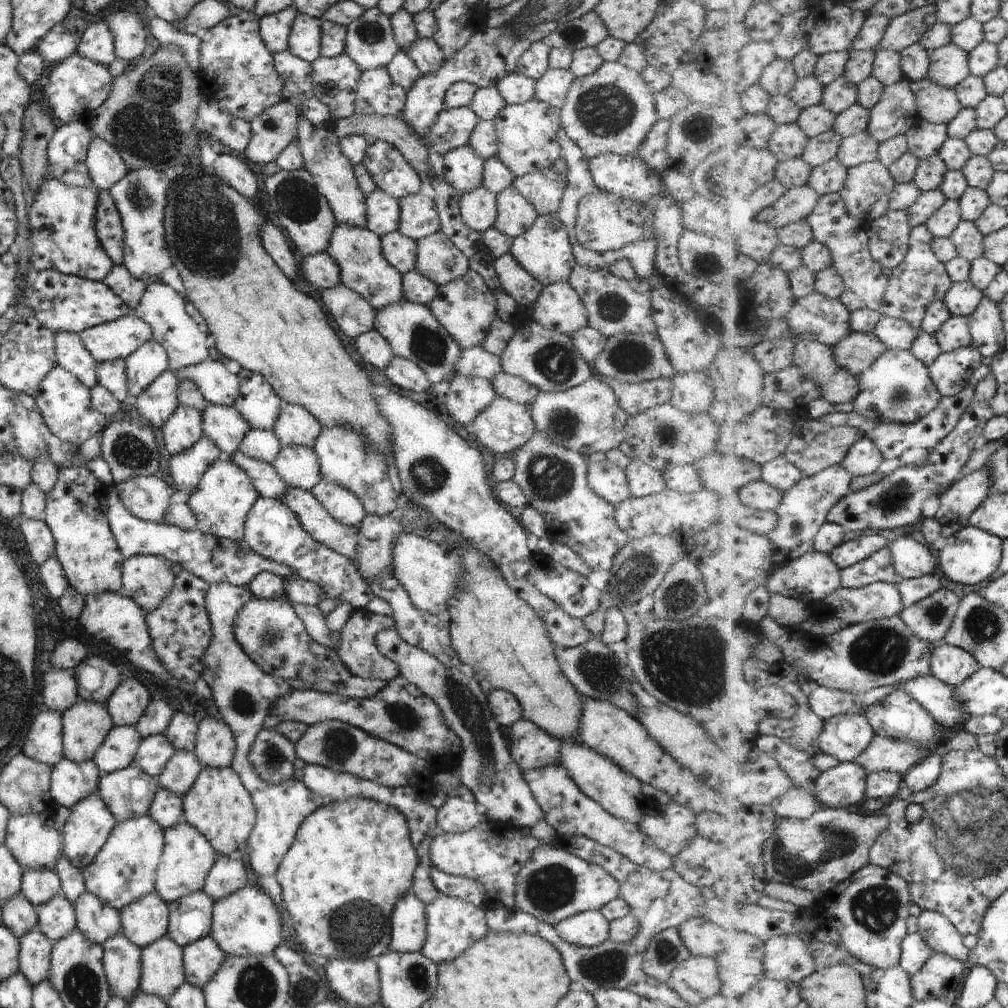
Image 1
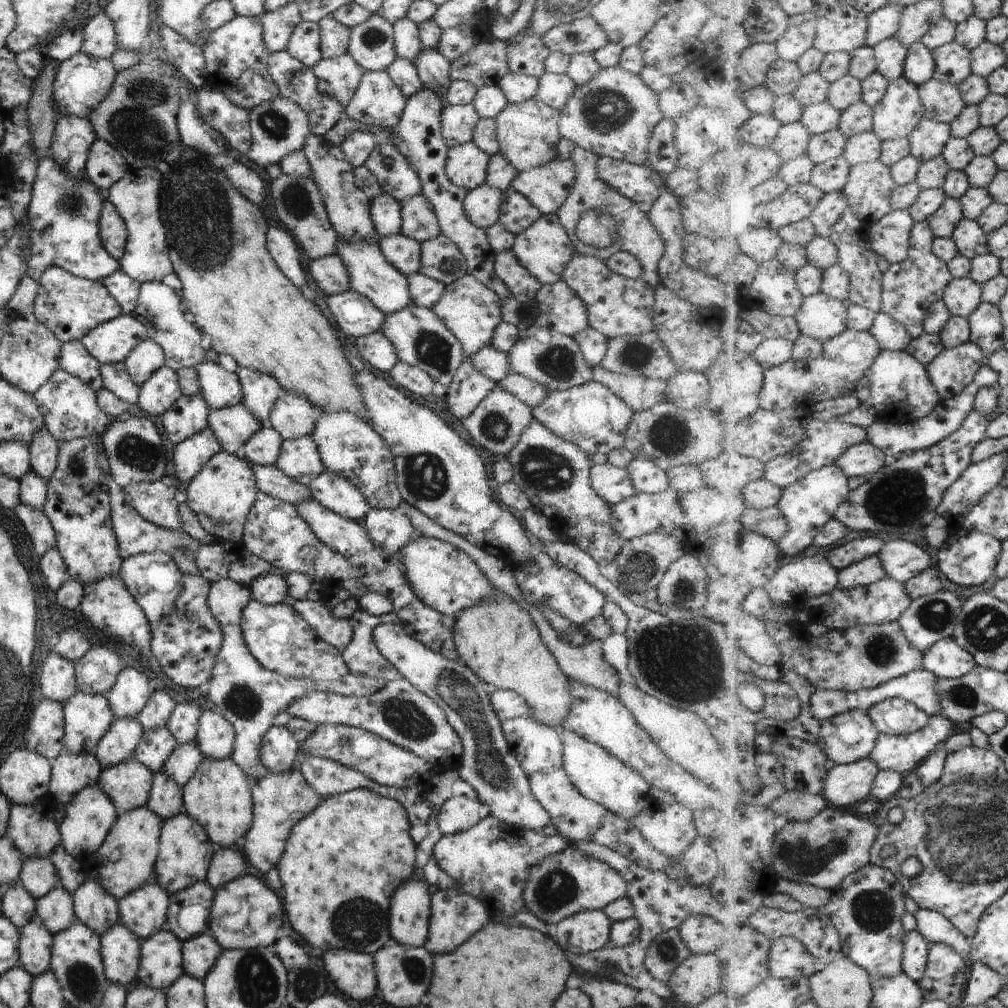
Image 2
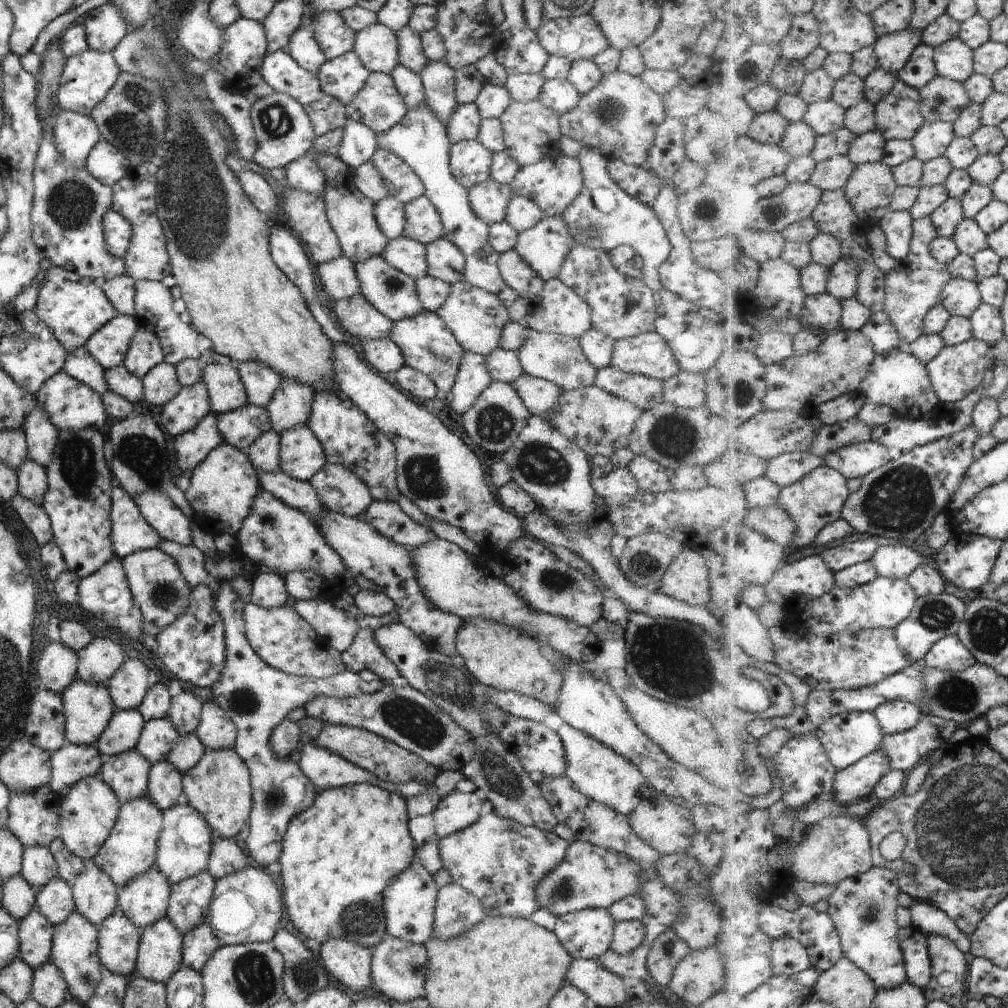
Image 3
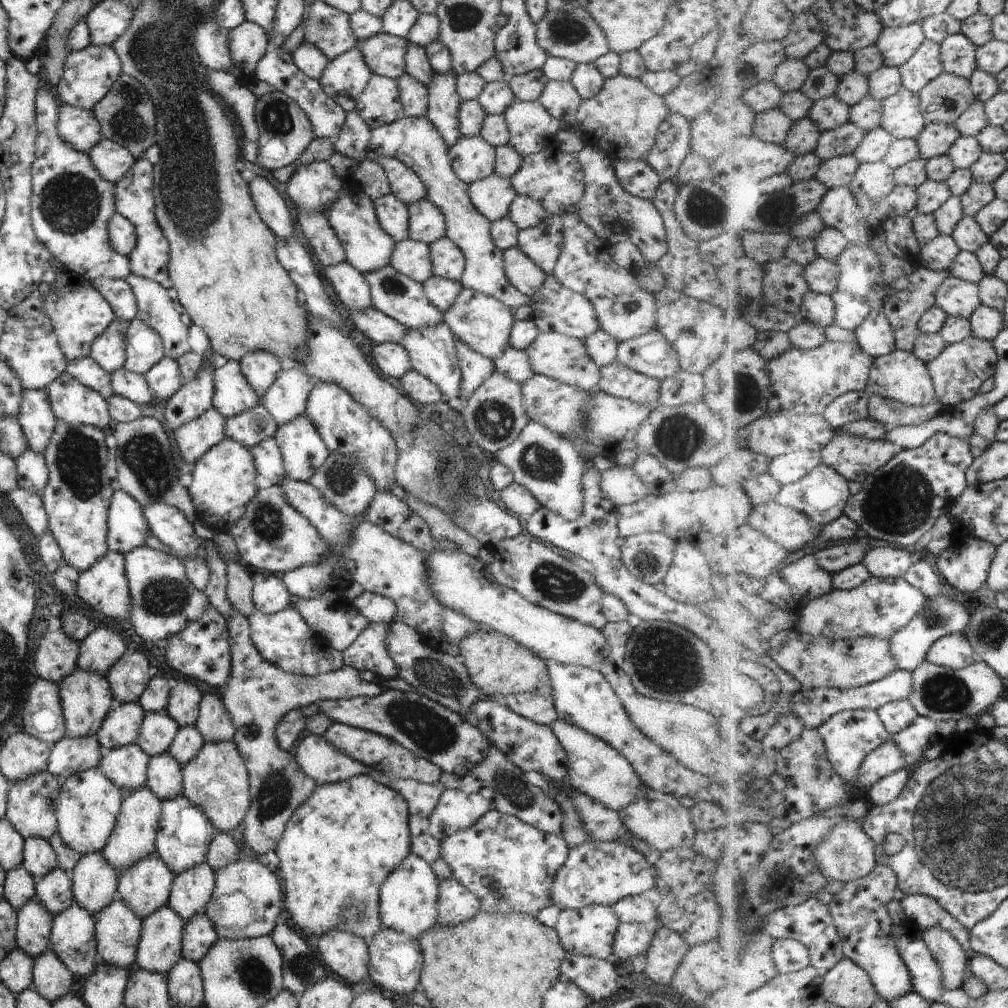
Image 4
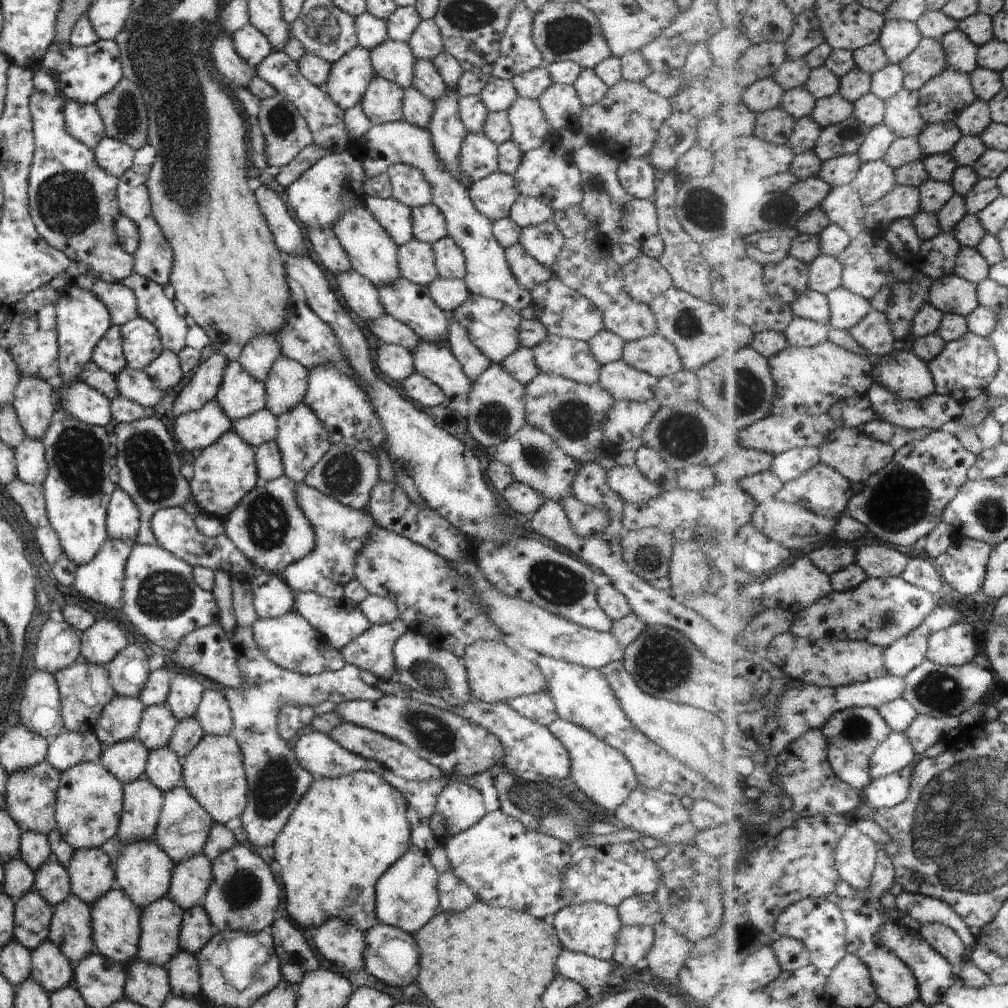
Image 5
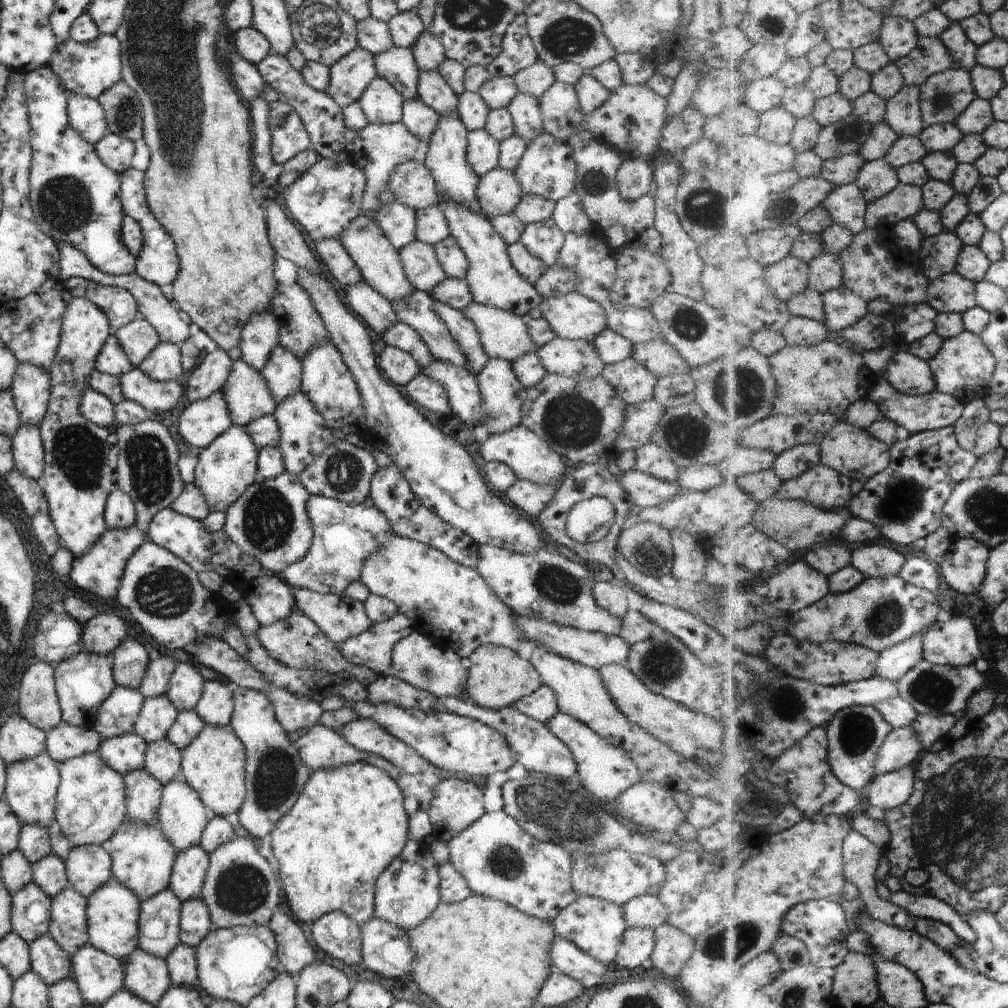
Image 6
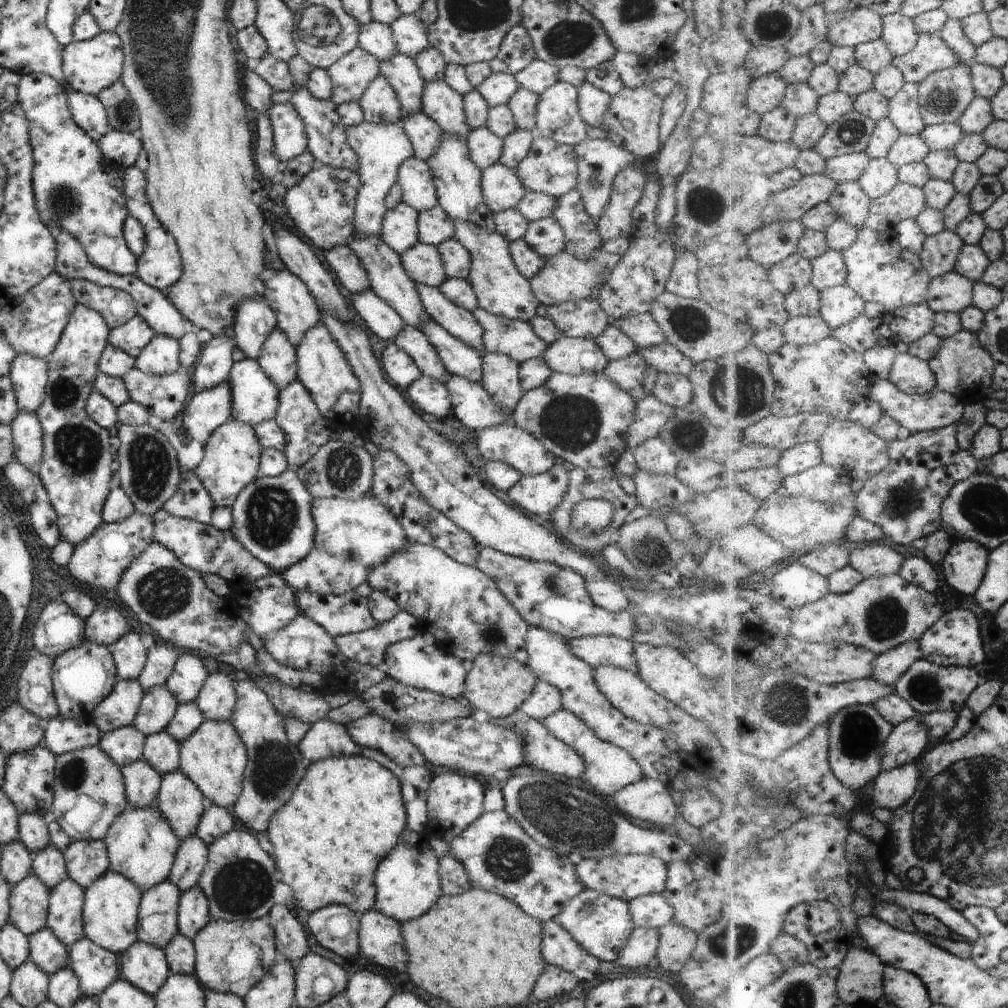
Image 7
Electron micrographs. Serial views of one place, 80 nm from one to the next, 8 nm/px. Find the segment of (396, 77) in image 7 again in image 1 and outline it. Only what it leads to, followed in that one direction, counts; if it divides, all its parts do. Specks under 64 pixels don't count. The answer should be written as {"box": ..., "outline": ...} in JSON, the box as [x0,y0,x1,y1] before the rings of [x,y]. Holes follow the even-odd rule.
{"box":[343,8,399,71],"outline":[[[371,8],[357,20],[345,26],[343,53],[359,68],[359,71],[383,68],[399,51],[395,44],[389,17]]]}

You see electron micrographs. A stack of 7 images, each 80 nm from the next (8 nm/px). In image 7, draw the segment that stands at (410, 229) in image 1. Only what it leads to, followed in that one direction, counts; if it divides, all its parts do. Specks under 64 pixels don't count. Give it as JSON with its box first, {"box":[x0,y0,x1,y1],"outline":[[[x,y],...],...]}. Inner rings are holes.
{"box":[416,206,454,247],"outline":[[[439,206],[419,211],[416,218],[416,235],[419,242],[436,247],[453,238],[454,228],[450,216]]]}

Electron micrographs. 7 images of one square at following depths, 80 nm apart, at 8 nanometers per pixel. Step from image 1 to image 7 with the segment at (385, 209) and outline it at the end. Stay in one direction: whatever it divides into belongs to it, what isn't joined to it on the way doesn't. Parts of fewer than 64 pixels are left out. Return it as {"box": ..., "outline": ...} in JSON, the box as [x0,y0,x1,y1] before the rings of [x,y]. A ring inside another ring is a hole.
{"box":[380,202,418,255],"outline":[[[403,202],[386,209],[380,226],[380,239],[398,255],[411,248],[418,240],[416,218],[418,212]]]}

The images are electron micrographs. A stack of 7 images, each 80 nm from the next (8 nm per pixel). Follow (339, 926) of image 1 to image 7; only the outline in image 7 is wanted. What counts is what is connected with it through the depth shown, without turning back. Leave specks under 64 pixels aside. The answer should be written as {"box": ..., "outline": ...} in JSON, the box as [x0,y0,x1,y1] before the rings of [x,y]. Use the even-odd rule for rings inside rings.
{"box":[265,756,406,914],"outline":[[[348,756],[348,757],[331,757],[329,760],[321,760],[321,762],[315,762],[311,764],[307,770],[305,770],[305,776],[303,780],[300,780],[291,795],[291,800],[279,808],[279,812],[274,812],[269,819],[267,825],[267,834],[265,838],[271,843],[273,848],[273,858],[275,868],[280,872],[280,880],[282,887],[285,890],[285,898],[289,900],[289,903],[294,908],[301,908],[304,912],[311,914],[318,911],[323,907],[329,905],[343,905],[351,912],[359,914],[366,913],[372,908],[374,904],[375,887],[373,882],[373,872],[376,871],[379,861],[385,858],[386,854],[389,854],[393,847],[398,843],[402,830],[406,828],[406,810],[404,809],[404,802],[400,793],[400,782],[395,778],[395,775],[387,770],[384,766],[377,764],[377,762],[369,760],[362,756]]]}

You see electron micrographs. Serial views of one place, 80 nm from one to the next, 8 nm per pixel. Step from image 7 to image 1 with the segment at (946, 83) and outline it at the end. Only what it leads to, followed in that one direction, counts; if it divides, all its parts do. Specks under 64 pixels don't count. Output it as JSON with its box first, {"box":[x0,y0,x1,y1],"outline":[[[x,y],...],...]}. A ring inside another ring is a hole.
{"box":[909,78,963,126],"outline":[[[927,78],[909,82],[910,90],[917,100],[919,115],[925,121],[948,126],[962,111],[963,106],[955,89],[938,86]]]}

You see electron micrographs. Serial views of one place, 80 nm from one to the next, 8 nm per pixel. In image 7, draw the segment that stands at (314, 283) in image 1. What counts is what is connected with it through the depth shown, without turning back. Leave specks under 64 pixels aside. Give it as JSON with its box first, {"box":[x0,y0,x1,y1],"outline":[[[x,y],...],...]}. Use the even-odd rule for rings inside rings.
{"box":[350,289,404,342],"outline":[[[371,289],[351,293],[350,297],[355,313],[381,340],[392,342],[392,338],[404,327],[403,319]]]}

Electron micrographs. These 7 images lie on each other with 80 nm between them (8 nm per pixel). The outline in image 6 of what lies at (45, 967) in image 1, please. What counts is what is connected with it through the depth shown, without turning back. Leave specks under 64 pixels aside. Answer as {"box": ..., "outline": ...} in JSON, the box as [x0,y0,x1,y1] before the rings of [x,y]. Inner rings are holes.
{"box":[10,882,50,944],"outline":[[[33,882],[12,894],[10,925],[25,944],[47,936],[50,898]]]}

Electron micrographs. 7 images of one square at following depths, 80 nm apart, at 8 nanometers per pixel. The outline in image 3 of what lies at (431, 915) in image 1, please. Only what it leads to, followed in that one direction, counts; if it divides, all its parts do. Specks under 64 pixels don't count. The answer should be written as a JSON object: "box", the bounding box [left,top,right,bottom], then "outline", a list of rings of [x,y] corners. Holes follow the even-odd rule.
{"box":[431,883,485,942],"outline":[[[450,883],[436,890],[431,939],[445,942],[461,936],[485,916],[482,904],[458,884]]]}

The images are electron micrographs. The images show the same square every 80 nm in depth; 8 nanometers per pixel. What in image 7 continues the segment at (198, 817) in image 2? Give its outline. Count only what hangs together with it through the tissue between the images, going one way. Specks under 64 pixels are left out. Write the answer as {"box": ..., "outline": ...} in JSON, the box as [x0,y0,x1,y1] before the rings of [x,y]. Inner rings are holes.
{"box":[178,721,246,811],"outline":[[[229,721],[203,722],[178,744],[181,771],[198,789],[205,802],[228,811],[238,799],[242,789],[242,778],[246,763],[246,748],[239,740],[237,731]]]}

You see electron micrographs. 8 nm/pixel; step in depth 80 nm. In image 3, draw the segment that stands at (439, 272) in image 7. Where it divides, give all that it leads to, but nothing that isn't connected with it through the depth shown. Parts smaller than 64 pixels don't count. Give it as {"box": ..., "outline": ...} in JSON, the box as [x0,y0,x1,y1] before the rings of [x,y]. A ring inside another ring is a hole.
{"box":[382,236,426,280],"outline":[[[401,236],[384,246],[382,257],[389,266],[415,280],[426,274],[424,250],[421,243]]]}

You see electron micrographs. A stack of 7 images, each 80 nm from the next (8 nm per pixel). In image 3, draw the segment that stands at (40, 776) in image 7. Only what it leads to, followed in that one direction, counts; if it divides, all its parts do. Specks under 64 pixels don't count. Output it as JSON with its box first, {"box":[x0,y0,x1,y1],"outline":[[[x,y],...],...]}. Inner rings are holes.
{"box":[6,785,59,848],"outline":[[[47,785],[26,793],[10,796],[7,805],[6,829],[25,848],[33,845],[45,847],[58,837],[59,797]]]}

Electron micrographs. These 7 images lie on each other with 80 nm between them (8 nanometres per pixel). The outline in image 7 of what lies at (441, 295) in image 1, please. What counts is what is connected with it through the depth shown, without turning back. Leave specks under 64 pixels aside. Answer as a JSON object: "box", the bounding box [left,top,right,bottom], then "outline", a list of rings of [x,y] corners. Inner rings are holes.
{"box":[470,306,547,364],"outline":[[[478,306],[470,313],[481,327],[482,343],[487,353],[508,356],[511,360],[519,364],[527,359],[540,358],[547,346],[542,340],[539,340],[538,336],[533,334],[533,331],[525,321],[492,315]]]}

